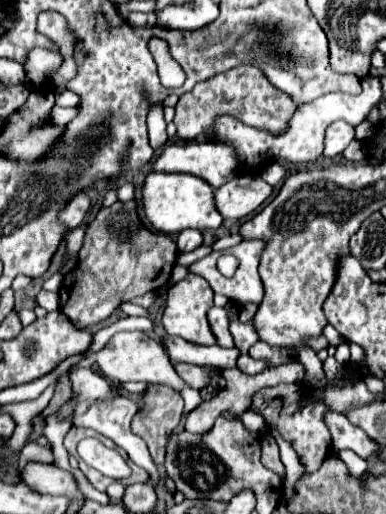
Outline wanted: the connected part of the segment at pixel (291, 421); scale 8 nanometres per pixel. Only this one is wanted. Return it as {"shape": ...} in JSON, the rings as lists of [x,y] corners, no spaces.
{"shape":[[[278,384],[274,388],[262,388],[254,394],[252,404],[248,406],[250,412],[262,414],[268,428],[274,428],[286,442],[292,444],[296,450],[306,474],[316,472],[322,464],[322,460],[328,456],[328,448],[332,444],[330,430],[324,422],[324,414],[328,412],[328,406],[324,400],[312,400],[308,406],[302,406],[302,400],[310,396],[310,388],[302,384]]]}

